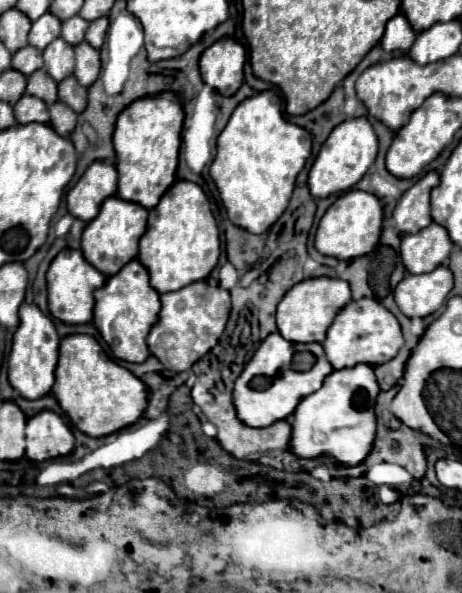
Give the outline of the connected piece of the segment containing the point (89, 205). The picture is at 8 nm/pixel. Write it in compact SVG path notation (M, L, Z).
M95 161L87 167L79 183L67 193L69 213L85 223L95 219L99 205L117 193L117 169L103 161Z

